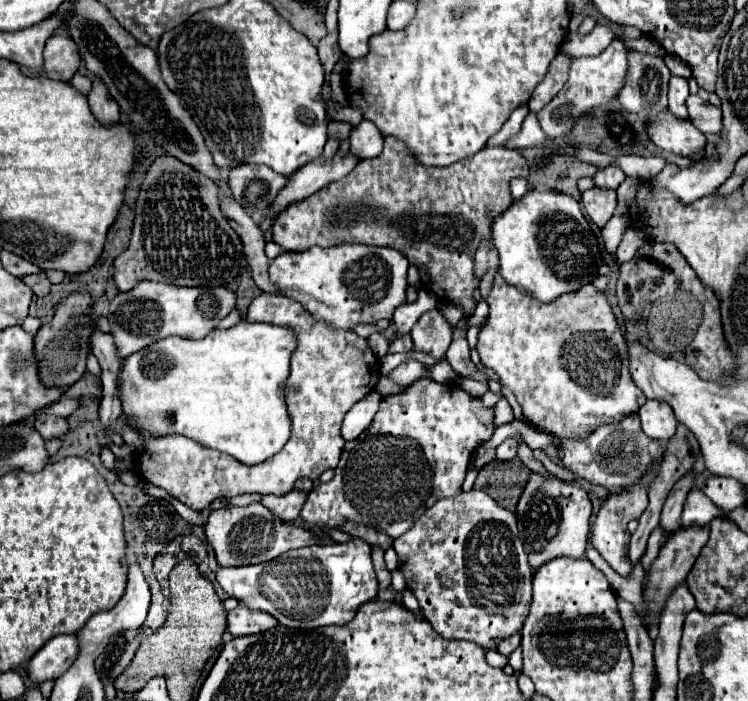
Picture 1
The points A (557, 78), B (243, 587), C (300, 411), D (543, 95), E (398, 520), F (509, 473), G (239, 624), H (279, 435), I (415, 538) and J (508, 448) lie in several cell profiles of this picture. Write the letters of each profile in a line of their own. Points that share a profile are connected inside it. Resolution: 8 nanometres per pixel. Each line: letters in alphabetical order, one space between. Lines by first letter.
A D
B
C
E
F
G
H
I
J

